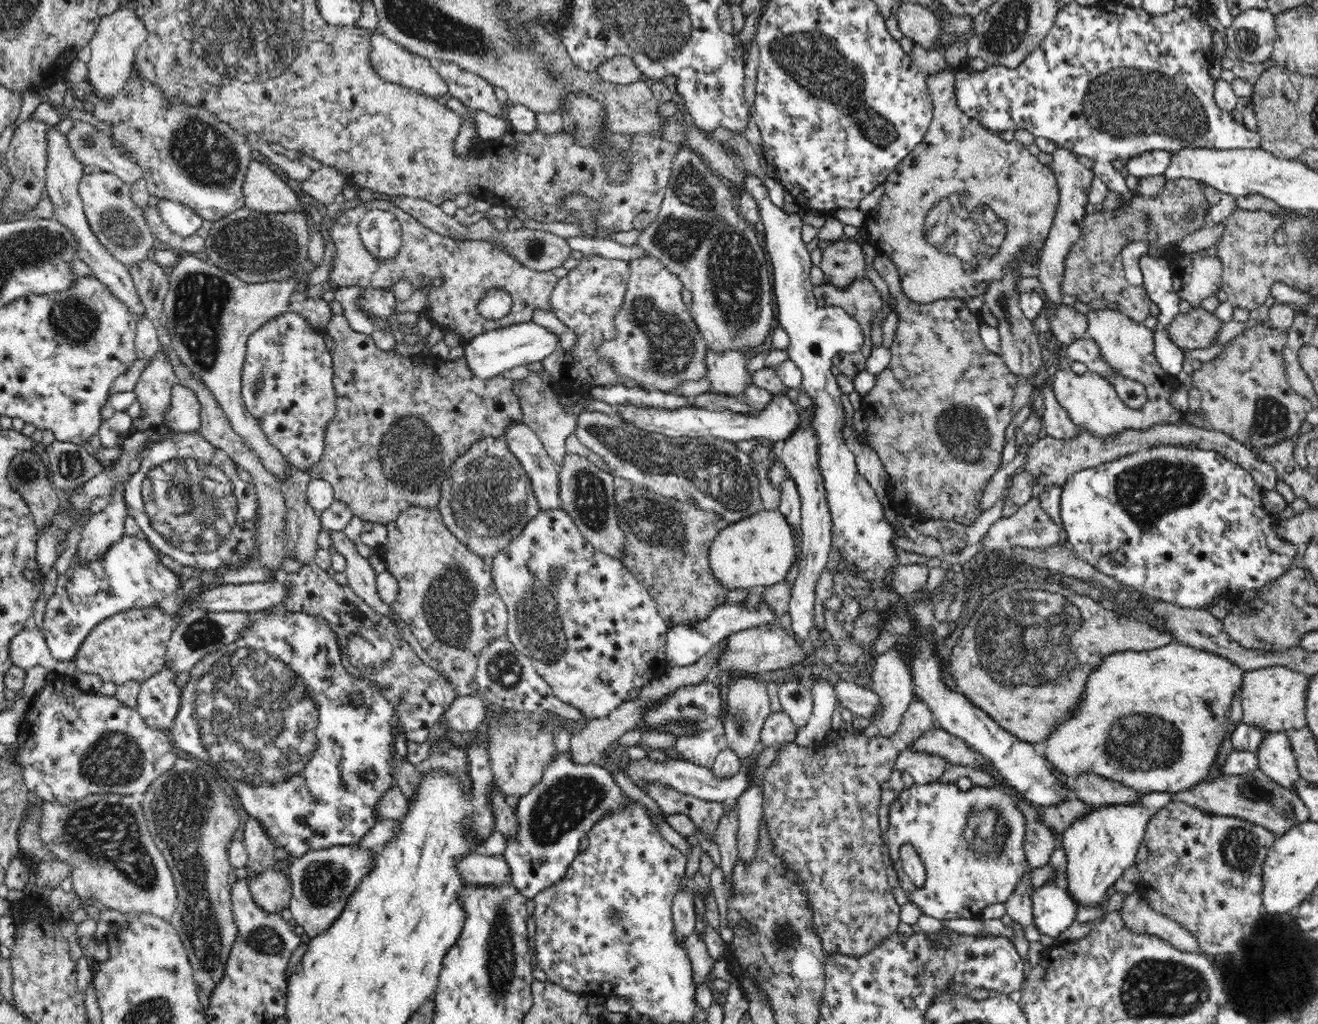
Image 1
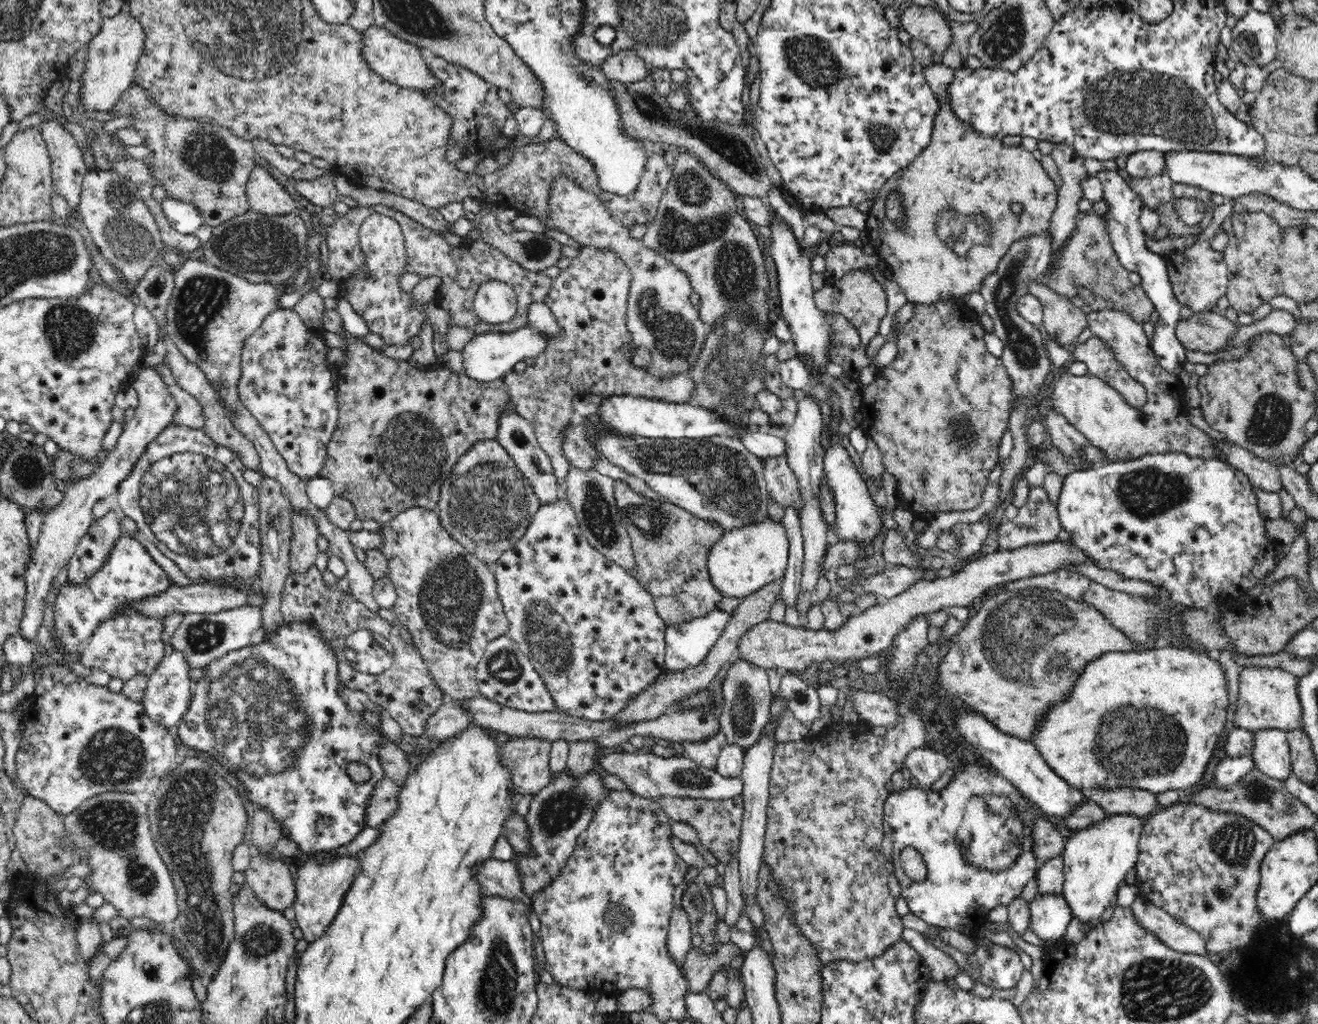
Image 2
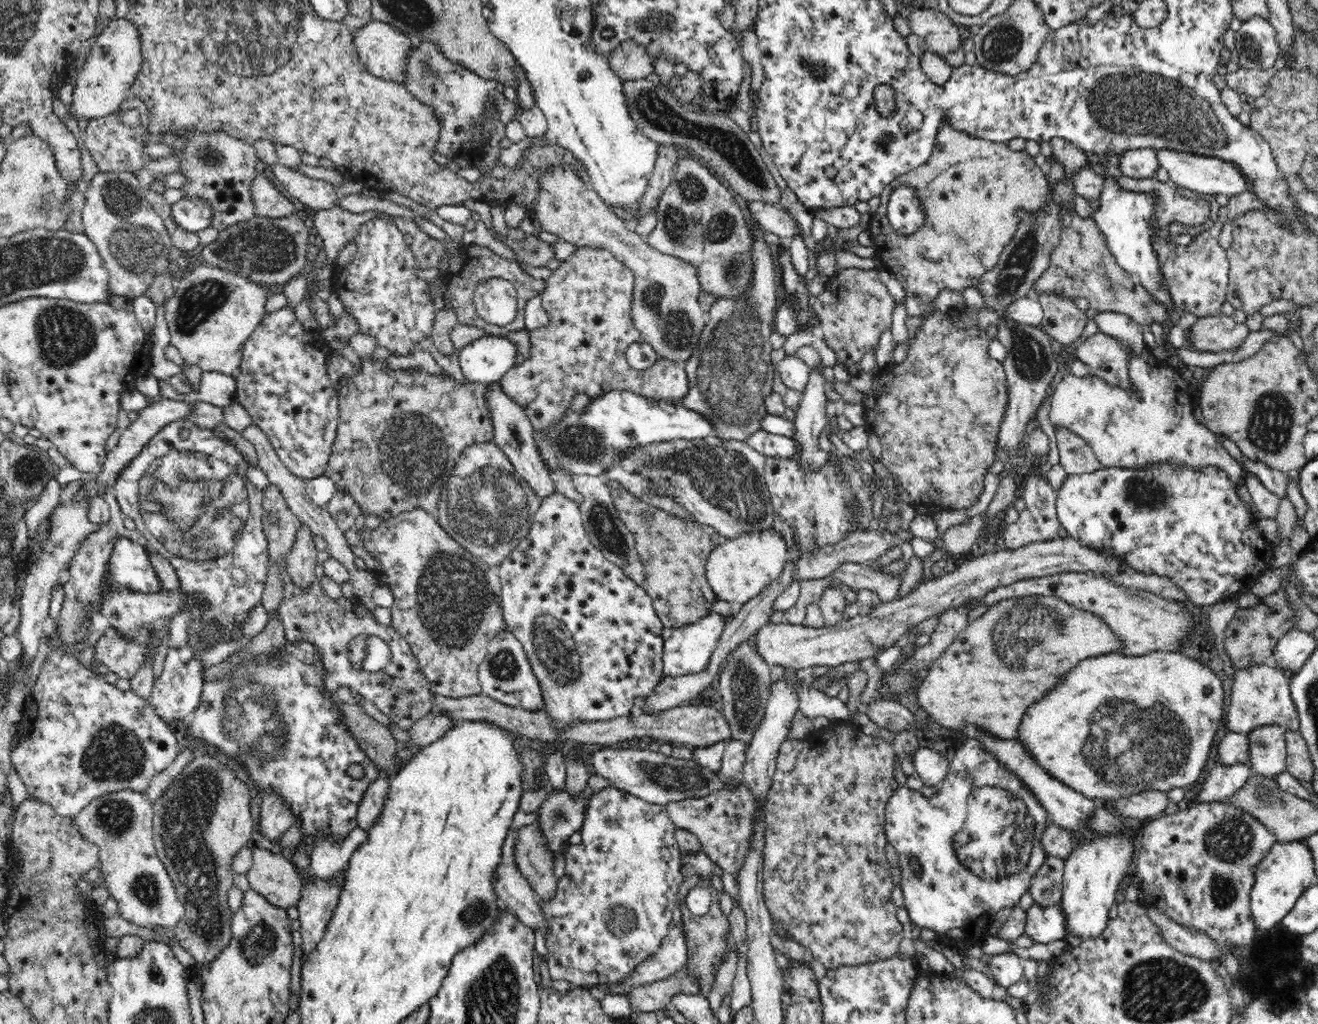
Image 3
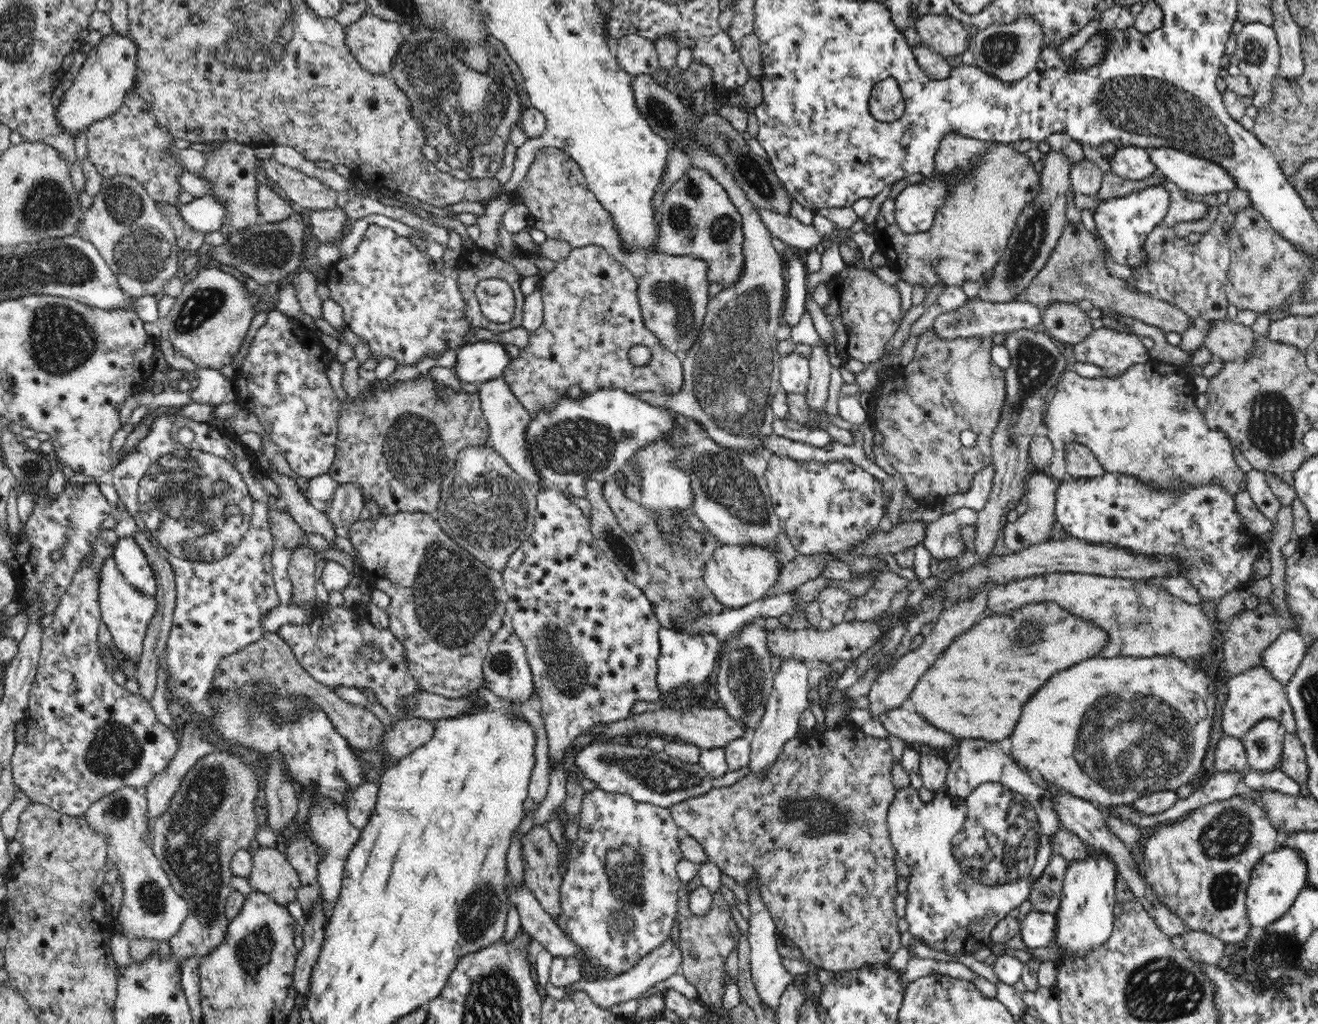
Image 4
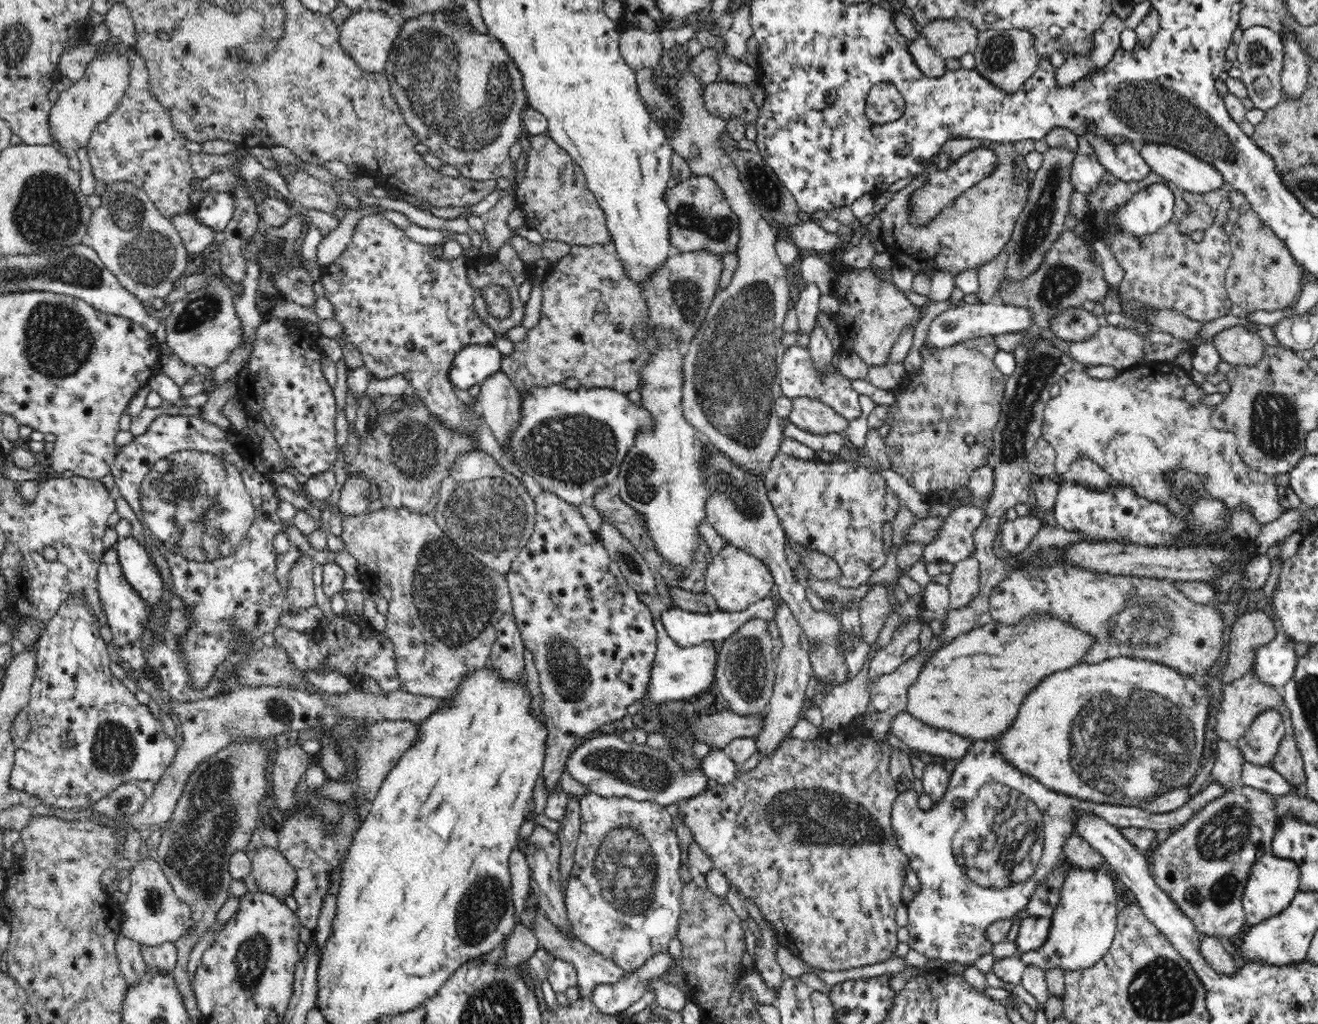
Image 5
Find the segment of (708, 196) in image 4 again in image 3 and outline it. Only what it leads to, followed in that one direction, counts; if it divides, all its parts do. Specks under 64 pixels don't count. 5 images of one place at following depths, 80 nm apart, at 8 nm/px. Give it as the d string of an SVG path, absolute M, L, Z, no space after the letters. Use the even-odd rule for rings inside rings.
M682 152L673 181L664 189L657 206L657 225L648 236L648 244L662 252L681 258L684 262L693 264L698 271L703 292L714 294L716 299L724 296L732 299L746 292L752 278L752 235L746 224L746 219L730 193L729 187L712 172L705 164L692 154Z

